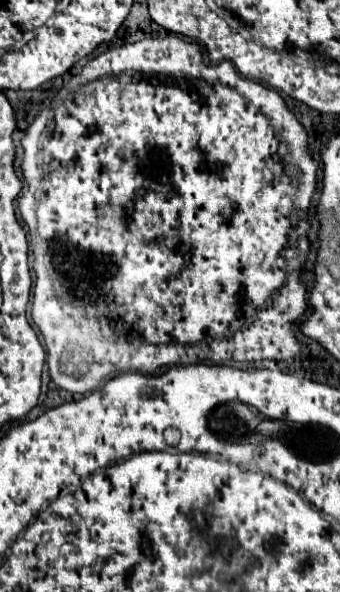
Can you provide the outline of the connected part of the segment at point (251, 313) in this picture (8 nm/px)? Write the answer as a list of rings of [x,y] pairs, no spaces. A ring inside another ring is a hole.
[[[166,36],[162,40],[146,38],[142,42],[124,44],[120,48],[104,52],[102,56],[90,60],[82,68],[82,72],[68,82],[68,86],[54,98],[52,108],[46,108],[36,116],[34,124],[26,130],[26,136],[22,140],[24,146],[22,172],[26,188],[18,198],[18,208],[24,222],[30,228],[30,236],[36,238],[34,244],[44,244],[44,246],[30,246],[36,274],[32,320],[42,332],[48,348],[46,362],[50,366],[50,376],[60,388],[68,392],[84,394],[96,390],[108,374],[116,372],[138,370],[152,374],[158,368],[172,364],[180,366],[200,362],[232,364],[244,360],[246,362],[288,360],[300,350],[300,344],[294,336],[294,326],[298,318],[302,318],[306,312],[306,288],[300,284],[298,276],[300,268],[306,262],[308,242],[304,244],[304,250],[298,250],[296,256],[296,248],[290,248],[288,230],[290,230],[292,204],[295,203],[300,218],[300,215],[308,212],[310,198],[316,190],[316,170],[319,164],[306,152],[308,146],[306,130],[292,116],[292,112],[286,108],[284,100],[276,90],[244,78],[230,62],[208,64],[206,60],[202,60],[202,49],[201,45],[186,42],[178,36]],[[278,138],[286,140],[288,144],[289,155],[286,162],[284,158],[280,158]],[[290,258],[296,260],[288,264]]]

